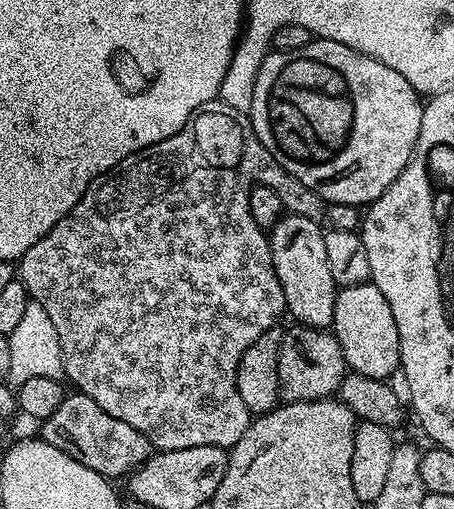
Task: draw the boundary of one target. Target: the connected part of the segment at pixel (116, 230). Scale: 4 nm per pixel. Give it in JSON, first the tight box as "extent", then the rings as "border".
{"extent":[16,110,324,452],"border":[[[202,110],[197,113],[176,134],[164,138],[160,143],[148,146],[144,150],[132,153],[124,158],[115,168],[109,168],[103,176],[98,176],[84,190],[80,202],[68,216],[60,218],[56,226],[36,246],[32,246],[22,255],[16,264],[16,276],[26,287],[31,301],[44,306],[52,327],[56,330],[56,338],[60,338],[60,354],[65,379],[74,383],[73,387],[84,393],[100,410],[104,410],[112,418],[120,418],[120,422],[128,422],[132,430],[140,430],[144,438],[148,438],[155,449],[171,452],[184,450],[188,446],[216,446],[231,449],[244,434],[244,430],[252,419],[252,414],[240,399],[236,390],[236,370],[244,350],[260,338],[269,328],[279,323],[278,319],[286,312],[284,290],[280,290],[280,282],[276,278],[272,266],[269,237],[252,218],[249,197],[255,184],[263,184],[276,194],[280,194],[280,202],[287,213],[295,216],[321,217],[324,202],[304,182],[292,178],[274,161],[272,154],[256,138],[254,127],[245,119],[240,119],[229,110],[210,112]]]}

